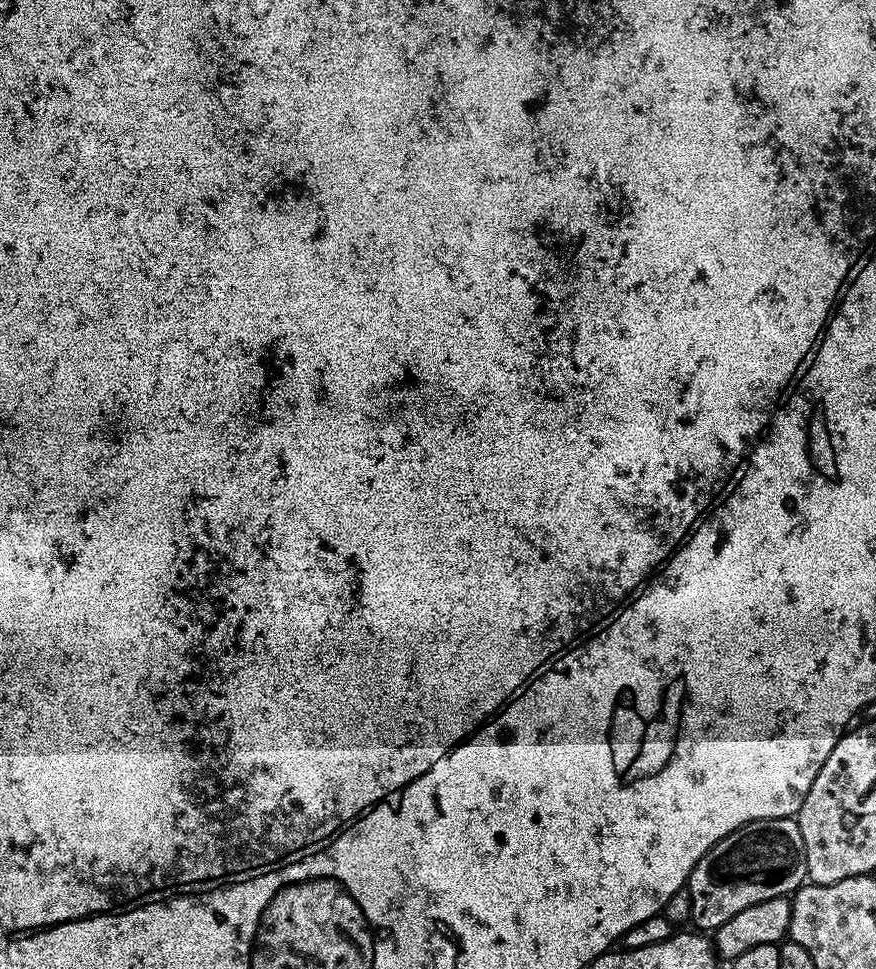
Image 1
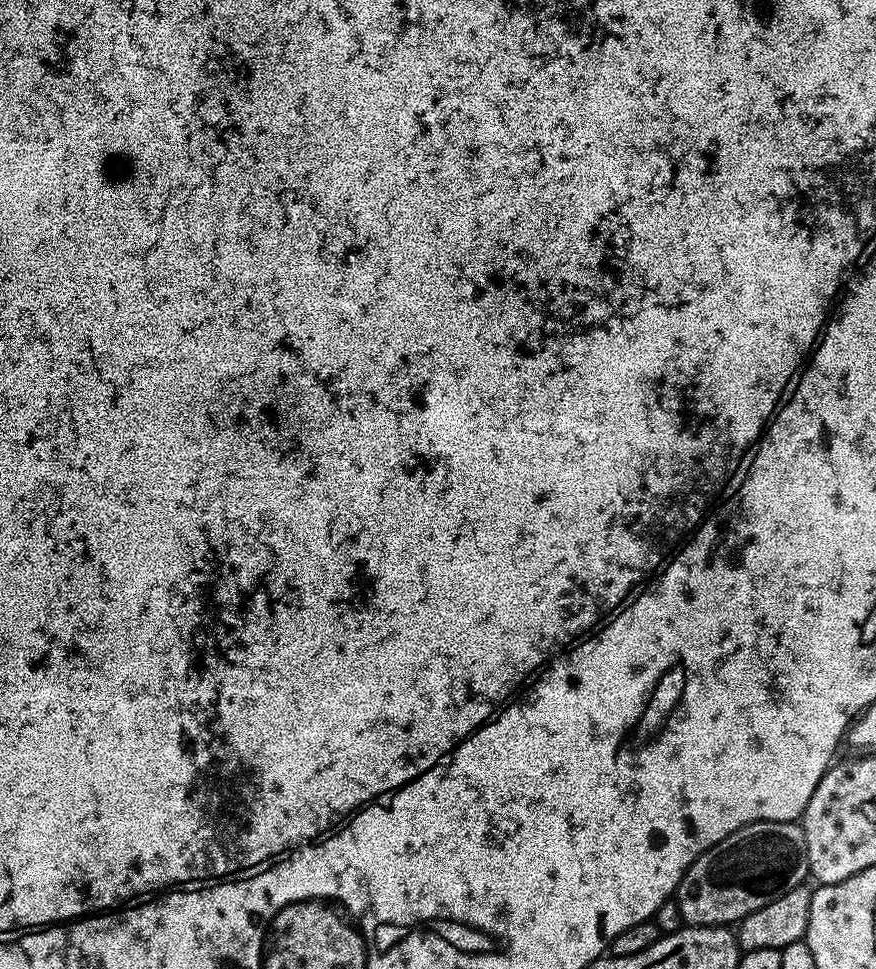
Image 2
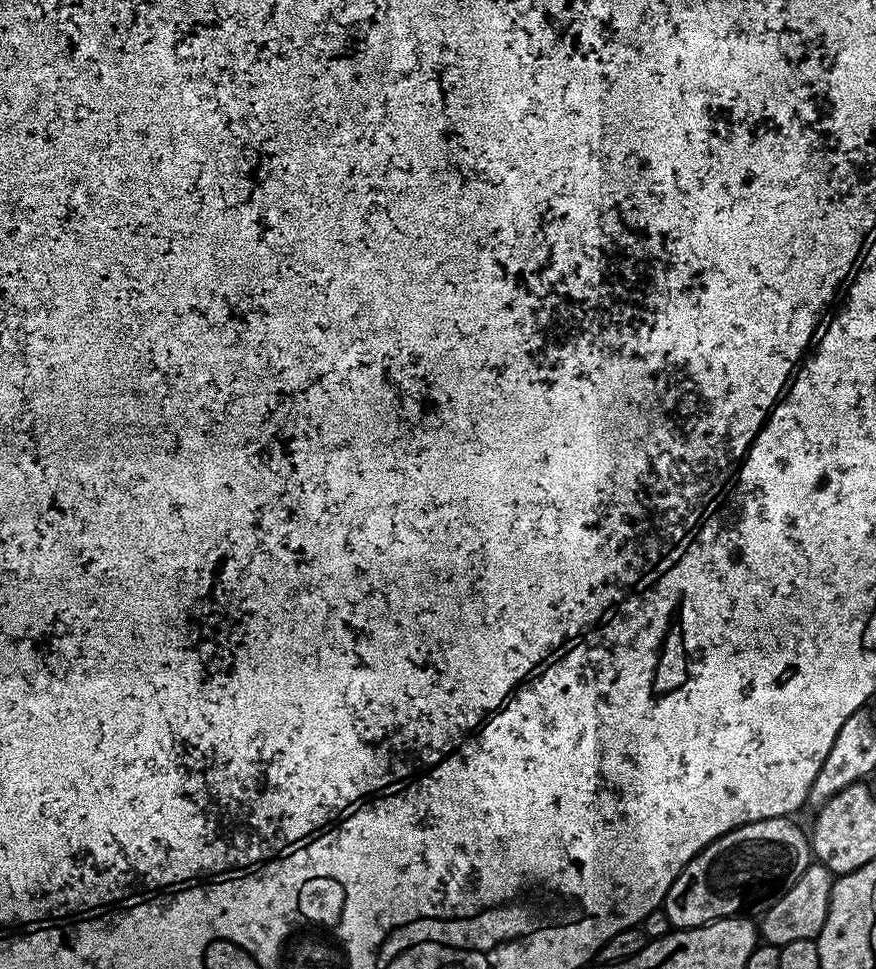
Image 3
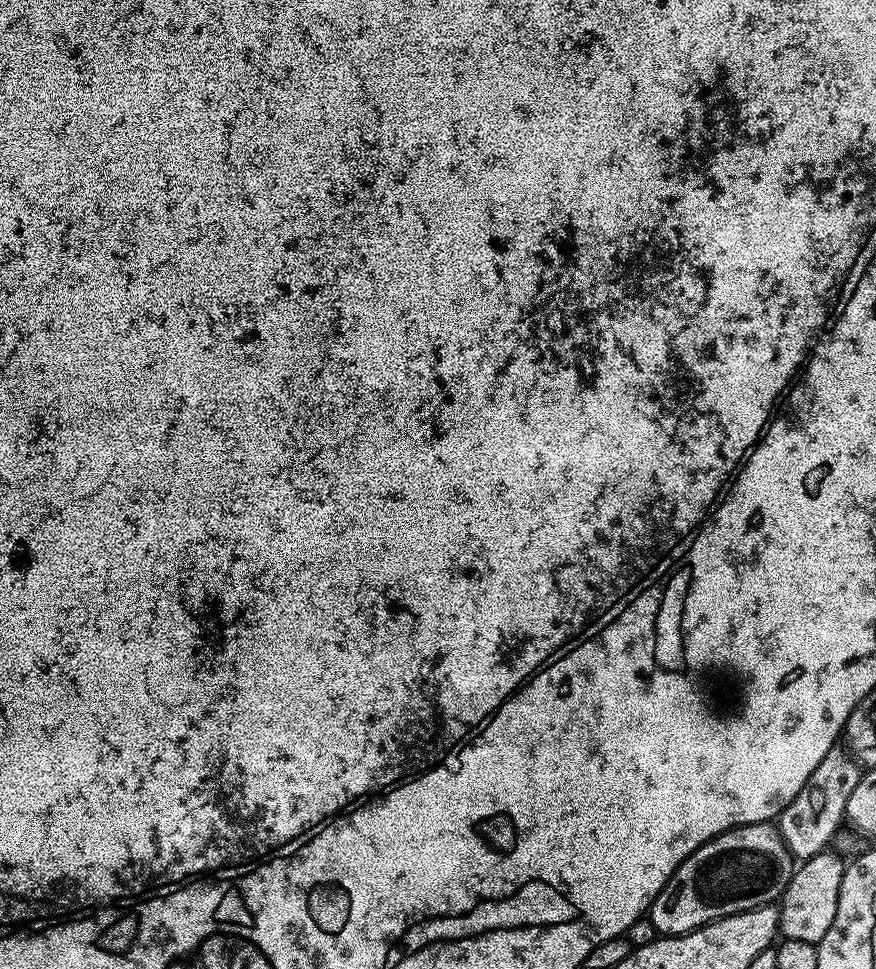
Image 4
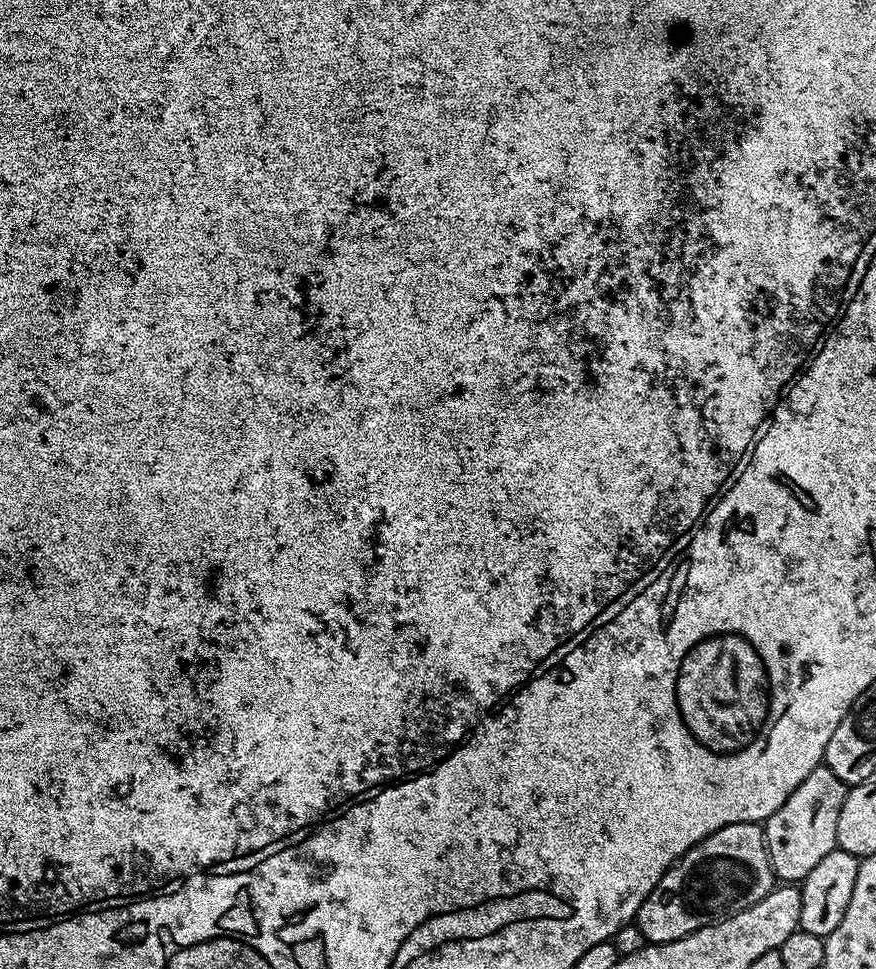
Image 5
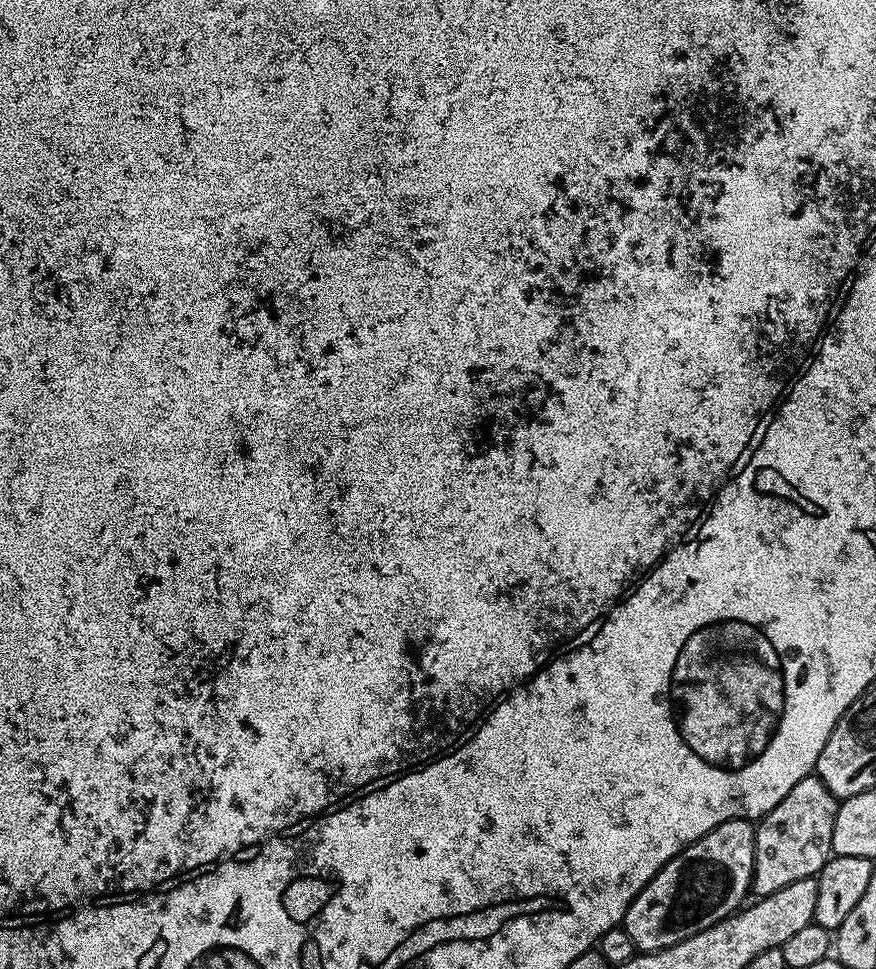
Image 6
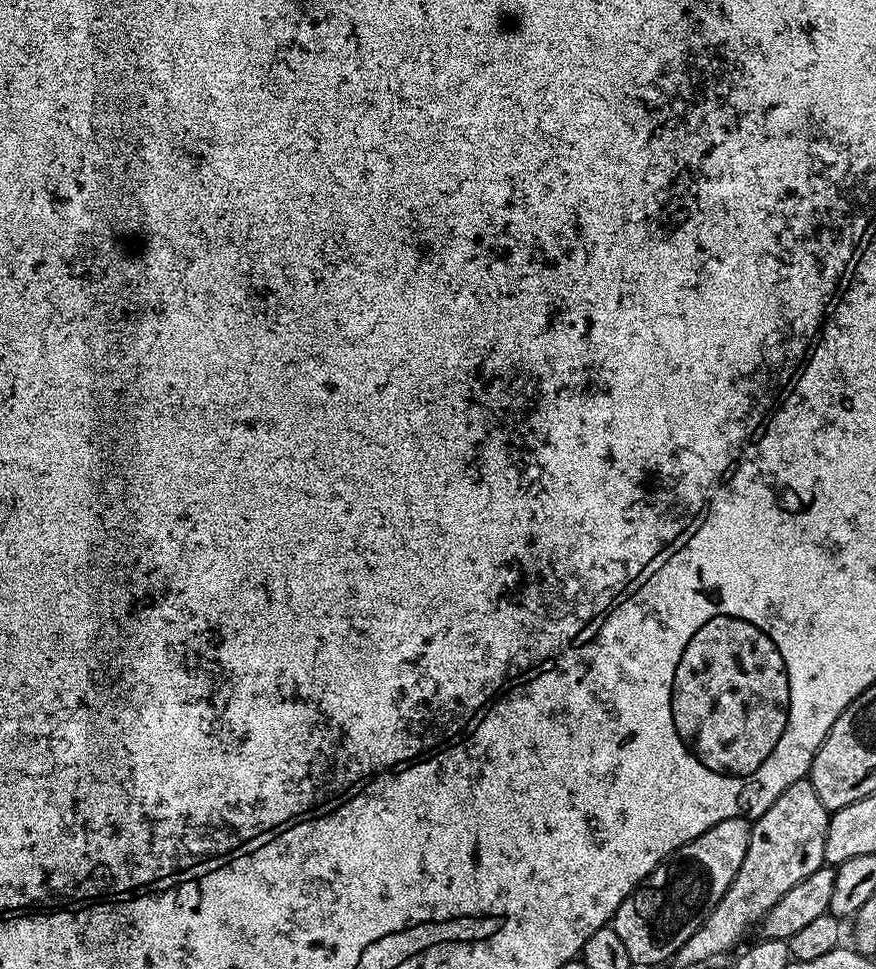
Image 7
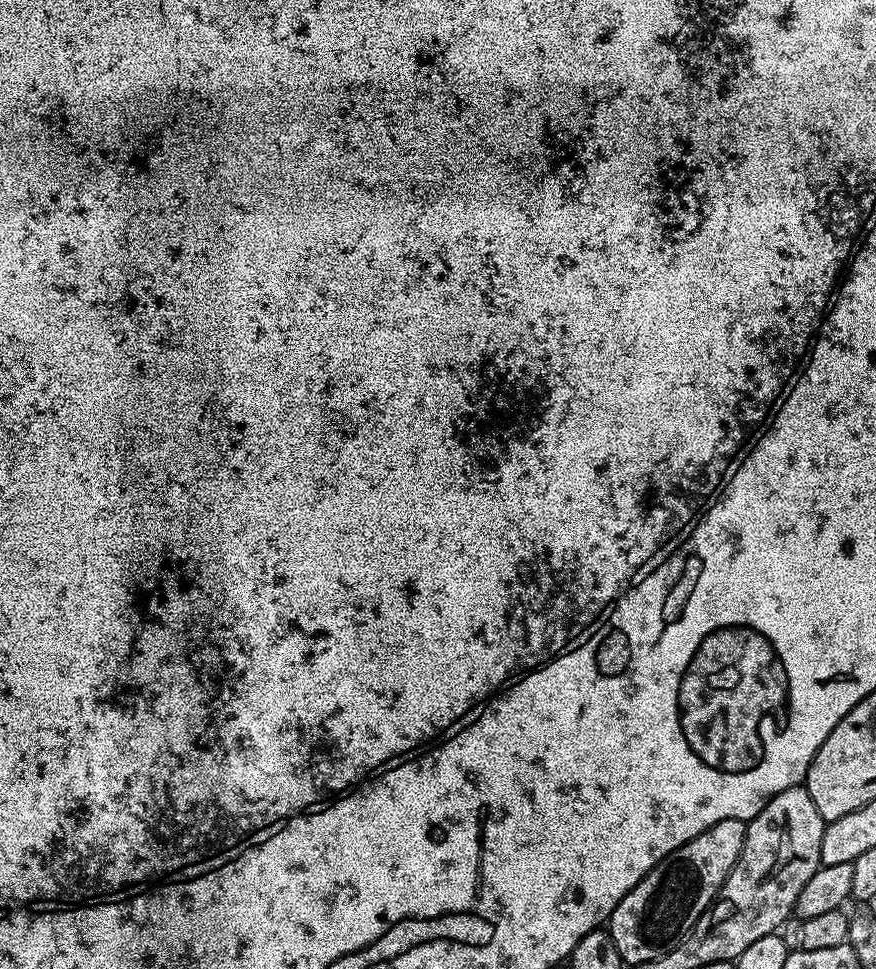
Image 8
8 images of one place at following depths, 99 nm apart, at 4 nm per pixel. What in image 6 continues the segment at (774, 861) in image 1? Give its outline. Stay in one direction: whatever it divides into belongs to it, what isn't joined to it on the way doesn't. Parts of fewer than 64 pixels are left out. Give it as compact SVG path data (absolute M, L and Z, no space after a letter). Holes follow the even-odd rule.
M750 820L726 822L710 830L710 834L706 834L688 848L680 849L679 854L670 862L666 862L666 866L662 866L660 873L636 895L634 902L630 902L626 910L622 926L626 934L630 934L630 942L634 942L637 953L657 952L669 948L733 915L745 903L744 895L749 895L755 857L756 830Z

